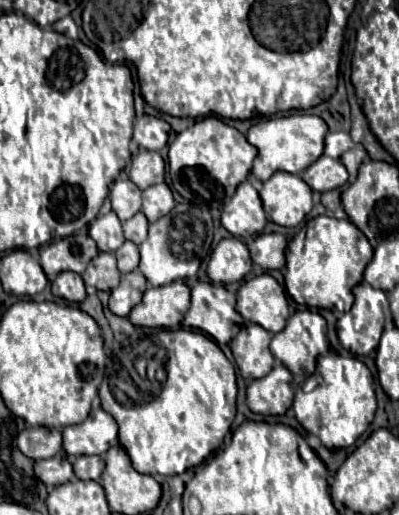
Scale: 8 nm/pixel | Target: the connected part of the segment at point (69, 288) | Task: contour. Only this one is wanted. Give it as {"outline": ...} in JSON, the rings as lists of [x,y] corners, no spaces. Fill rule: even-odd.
{"outline":[[[64,272],[60,274],[54,284],[54,294],[64,298],[64,300],[70,300],[70,302],[82,302],[86,298],[86,290],[84,290],[84,280],[78,276],[78,274],[72,274],[72,272]]]}

